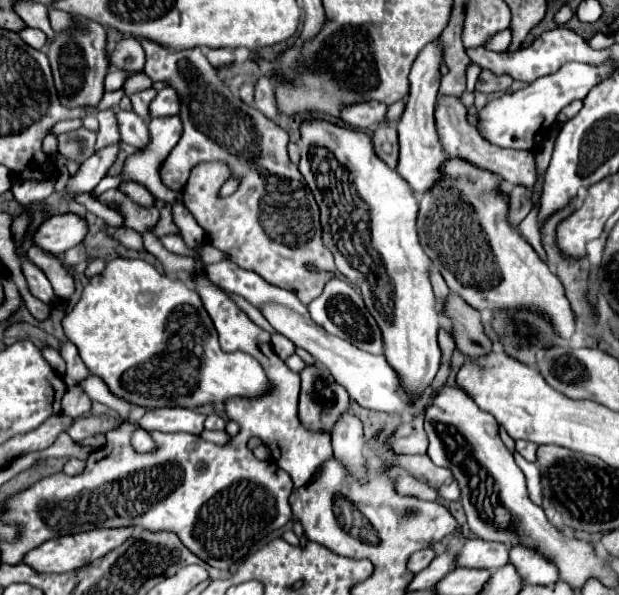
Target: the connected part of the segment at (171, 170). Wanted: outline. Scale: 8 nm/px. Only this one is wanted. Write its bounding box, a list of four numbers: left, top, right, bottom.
[111,37,335,305]

